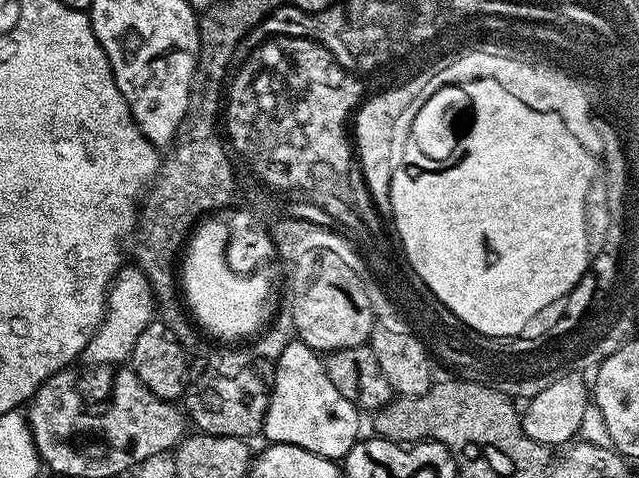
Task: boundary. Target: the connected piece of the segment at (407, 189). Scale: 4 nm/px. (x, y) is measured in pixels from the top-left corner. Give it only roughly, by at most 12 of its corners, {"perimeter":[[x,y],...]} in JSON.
{"perimeter":[[496,83],[390,181],[403,255],[515,339],[590,271],[585,144]]}

